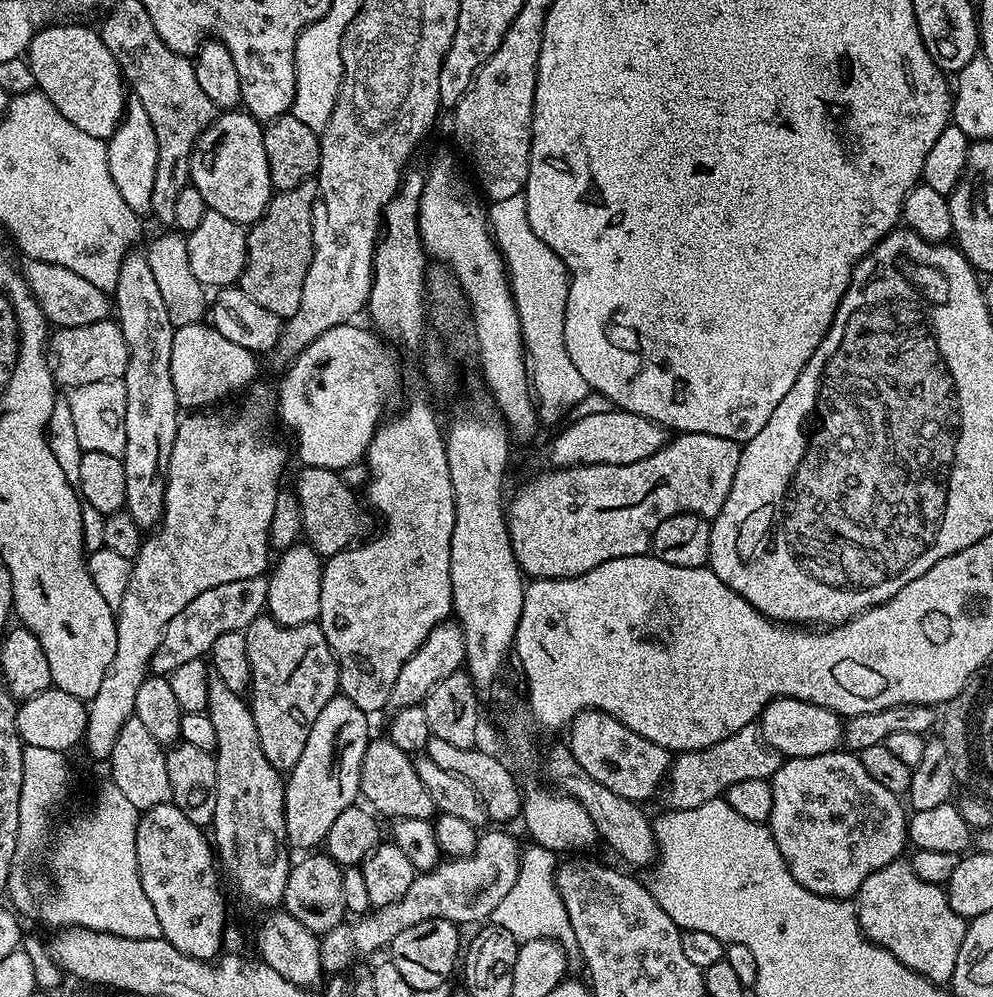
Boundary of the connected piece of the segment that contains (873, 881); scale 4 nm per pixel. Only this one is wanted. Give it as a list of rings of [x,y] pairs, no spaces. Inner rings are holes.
[[[901,858],[882,866],[882,870],[874,870],[862,882],[858,919],[867,940],[889,951],[898,962],[931,981],[951,981],[958,950],[962,950],[962,938],[966,938],[968,920],[954,914],[947,891],[939,884],[922,882],[907,859]]]

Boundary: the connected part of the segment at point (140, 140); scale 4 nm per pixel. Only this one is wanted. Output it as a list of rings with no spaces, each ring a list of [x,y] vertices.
[[[136,96],[127,97],[124,117],[106,143],[110,178],[114,178],[118,194],[122,194],[122,202],[126,202],[126,206],[130,206],[130,210],[138,214],[151,213],[154,178],[158,166],[158,138],[154,138],[154,126],[150,123],[150,117],[146,115],[142,102],[138,102]]]

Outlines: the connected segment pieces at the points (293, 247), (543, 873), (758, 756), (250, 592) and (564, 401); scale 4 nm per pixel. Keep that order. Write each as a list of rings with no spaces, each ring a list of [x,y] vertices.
[[[315,183],[299,184],[294,190],[276,192],[268,203],[264,217],[247,229],[248,257],[238,286],[258,306],[270,310],[287,322],[302,306],[302,288],[312,261],[314,227],[312,228],[312,203],[317,203],[318,188]]]
[[[528,846],[520,858],[518,882],[510,889],[510,894],[498,902],[491,923],[502,926],[514,934],[518,942],[525,940],[555,940],[564,946],[575,945],[576,938],[564,902],[556,889],[557,853],[548,848]]]
[[[753,722],[742,726],[742,730],[738,730],[734,734],[730,734],[730,738],[726,738],[722,742],[718,742],[709,748],[702,750],[694,750],[693,752],[679,753],[673,759],[667,774],[667,779],[672,780],[672,789],[668,792],[668,800],[673,809],[677,812],[685,812],[686,810],[694,810],[698,806],[702,806],[702,802],[710,802],[711,800],[719,800],[730,790],[730,786],[737,785],[738,782],[746,782],[749,778],[762,778],[771,781],[771,778],[782,763],[780,753],[769,750],[764,739],[760,734],[759,723]]]
[[[267,575],[226,582],[226,586],[214,586],[214,590],[202,590],[186,610],[174,614],[172,621],[165,626],[158,650],[152,655],[151,671],[157,676],[168,676],[178,670],[178,666],[186,666],[186,662],[207,657],[222,634],[243,632],[254,618],[262,615],[267,603]]]
[[[523,195],[497,200],[491,207],[487,209],[488,227],[492,229],[496,247],[504,255],[508,285],[516,300],[520,333],[524,336],[526,356],[530,361],[530,387],[539,419],[563,421],[563,416],[568,416],[575,405],[590,393],[586,378],[582,378],[570,354],[566,354],[564,323],[568,271],[562,258],[558,258],[558,254],[554,254],[554,250],[550,250],[550,246],[546,246],[538,234],[534,234]]]

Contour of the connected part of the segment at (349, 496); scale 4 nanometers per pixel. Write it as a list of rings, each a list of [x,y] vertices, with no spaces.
[[[307,466],[299,470],[300,477],[296,480],[294,491],[302,510],[303,535],[321,557],[327,558],[338,554],[344,548],[353,547],[373,531],[373,513],[365,507],[362,500],[360,505],[359,498],[352,493],[355,492],[353,485],[347,484],[339,471]]]

